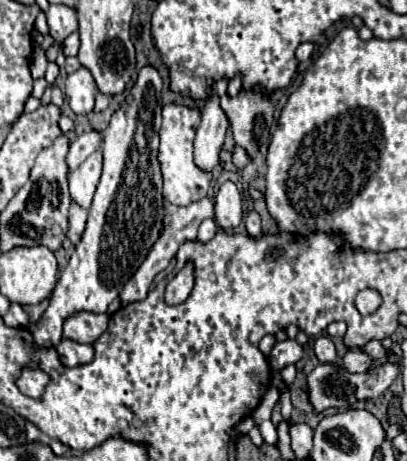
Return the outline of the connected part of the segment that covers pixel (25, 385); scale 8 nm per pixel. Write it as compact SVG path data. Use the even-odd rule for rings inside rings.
M24 369L24 373L20 373L16 385L26 397L40 399L44 393L44 387L48 385L48 373L40 371L40 369Z

